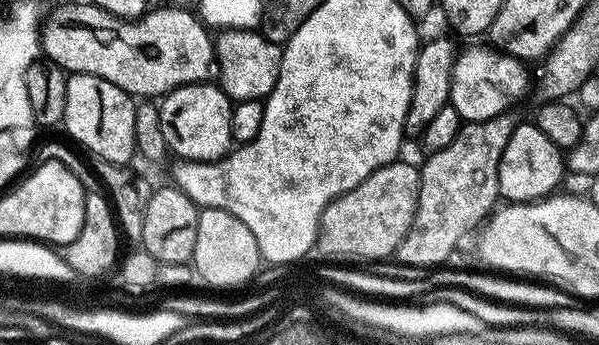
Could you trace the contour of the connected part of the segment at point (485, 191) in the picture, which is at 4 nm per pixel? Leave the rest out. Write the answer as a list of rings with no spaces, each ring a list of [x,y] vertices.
[[[504,113],[478,123],[467,121],[445,150],[427,155],[425,164],[419,165],[420,193],[414,222],[408,236],[397,246],[394,260],[412,268],[424,268],[420,270],[443,265],[440,263],[488,219],[501,199],[498,166],[516,125],[510,117]]]

